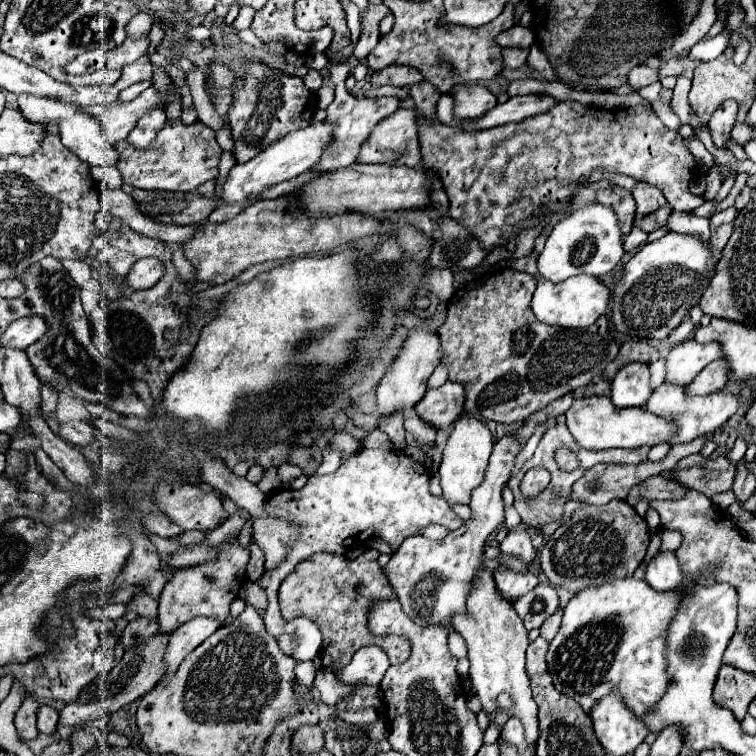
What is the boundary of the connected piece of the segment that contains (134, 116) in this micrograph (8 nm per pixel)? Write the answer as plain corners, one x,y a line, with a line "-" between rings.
147,88
131,102
111,102
107,106
85,106
83,112
89,116
95,116
103,128
105,138
115,144
119,140
125,140
129,132
135,128
141,114
145,114
153,104
161,104
161,108
167,106
167,92
159,92
155,88

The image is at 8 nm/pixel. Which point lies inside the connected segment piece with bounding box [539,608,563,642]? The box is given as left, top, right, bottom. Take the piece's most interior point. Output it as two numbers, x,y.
549,629

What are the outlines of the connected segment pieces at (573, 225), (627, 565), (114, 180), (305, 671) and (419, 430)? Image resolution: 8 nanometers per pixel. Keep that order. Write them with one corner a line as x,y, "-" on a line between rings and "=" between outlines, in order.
597,202
565,214
565,218
553,226
545,250
539,254
537,266
539,274
543,274
543,278
551,282
563,282
577,274
599,278
603,274
609,274
617,266
623,252
623,240
615,212
=
611,500
605,506
583,506
573,512
569,524
555,530
543,546
541,570
553,586
561,586
573,594
587,586
601,586
613,580
597,580
597,576
633,576
643,562
649,546
649,528
645,520
625,500
=
97,166
91,170
93,174
97,174
99,182
111,186
111,188
119,188
123,182
121,182
121,176
119,176
119,170
113,166
113,168
103,168
103,166
=
299,662
299,664
297,664
297,668
295,668
295,674
297,674
299,684
303,684
303,686
311,688
311,686
313,686
313,680
315,680
315,674
317,674
317,670
315,670
313,662
=
419,416
405,418
404,430
406,443
409,446
417,446
417,448
425,448
427,446
429,450
435,446
437,428
433,428
425,420
421,420

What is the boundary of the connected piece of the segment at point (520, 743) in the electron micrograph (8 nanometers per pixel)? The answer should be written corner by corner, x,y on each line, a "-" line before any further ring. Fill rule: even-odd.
517,718
509,720
505,724
505,728
503,728
503,738
509,740
509,744
517,746
519,752
523,752
525,750
525,736
523,736
523,724
521,724
521,720
517,720

